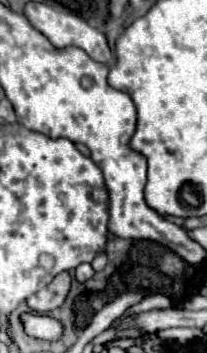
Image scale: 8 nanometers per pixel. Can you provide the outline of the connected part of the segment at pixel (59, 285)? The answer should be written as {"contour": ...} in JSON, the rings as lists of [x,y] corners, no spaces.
{"contour":[[[61,272],[59,276],[55,276],[53,282],[49,282],[37,294],[33,294],[33,296],[27,298],[29,308],[33,312],[39,312],[39,314],[45,314],[49,310],[59,308],[65,302],[69,290],[71,290],[71,280],[73,278],[69,276],[69,272]]]}

